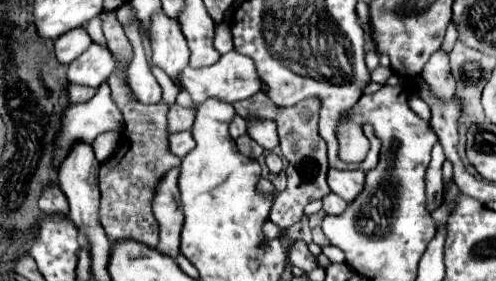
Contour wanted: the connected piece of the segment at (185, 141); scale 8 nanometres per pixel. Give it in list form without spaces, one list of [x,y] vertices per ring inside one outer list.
[[[179,132],[179,134],[171,134],[169,136],[169,148],[171,148],[171,154],[183,158],[189,150],[195,148],[195,140],[191,136],[191,132]]]

